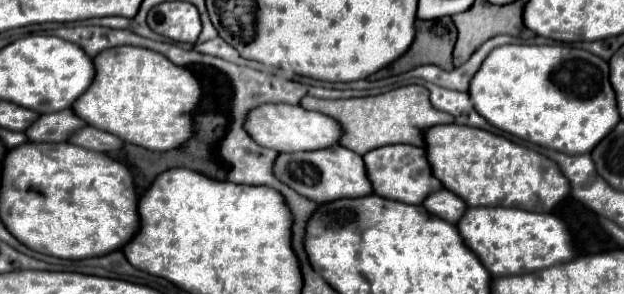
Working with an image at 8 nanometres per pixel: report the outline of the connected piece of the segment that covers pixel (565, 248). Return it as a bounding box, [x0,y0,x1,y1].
[457,207,579,277]

